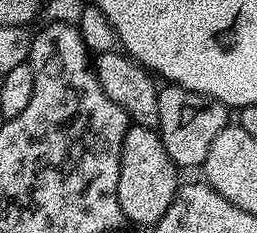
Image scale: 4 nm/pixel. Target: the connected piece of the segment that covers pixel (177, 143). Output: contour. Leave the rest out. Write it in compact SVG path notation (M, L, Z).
M164 84L157 95L157 132L169 159L180 170L198 170L217 135L228 125L228 106L217 99L189 91L180 85Z

